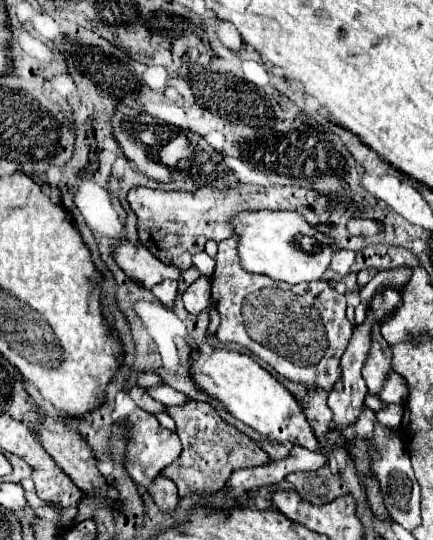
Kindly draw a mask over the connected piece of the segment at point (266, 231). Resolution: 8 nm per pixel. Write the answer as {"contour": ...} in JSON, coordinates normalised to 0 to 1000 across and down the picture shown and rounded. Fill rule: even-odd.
{"contour":[[[561,391],[533,406],[538,435],[552,443],[552,483],[570,506],[617,509],[667,528],[737,520],[760,498],[769,461],[760,443],[718,420],[691,394],[667,391]]]}

